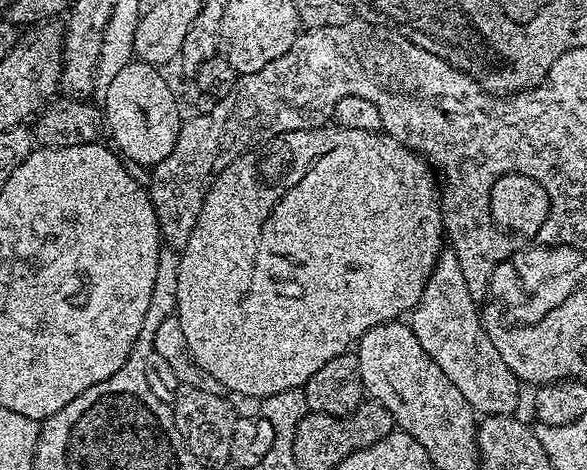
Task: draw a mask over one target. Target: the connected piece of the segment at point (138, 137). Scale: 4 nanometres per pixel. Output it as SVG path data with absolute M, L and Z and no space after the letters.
M132 62L125 66L125 70L120 70L117 78L113 78L113 82L109 82L105 89L107 101L101 104L101 111L105 117L106 131L109 136L111 132L115 139L114 147L132 165L160 164L162 160L169 158L179 137L179 104L175 101L174 90L167 85L166 78L159 72L162 71L156 65Z

